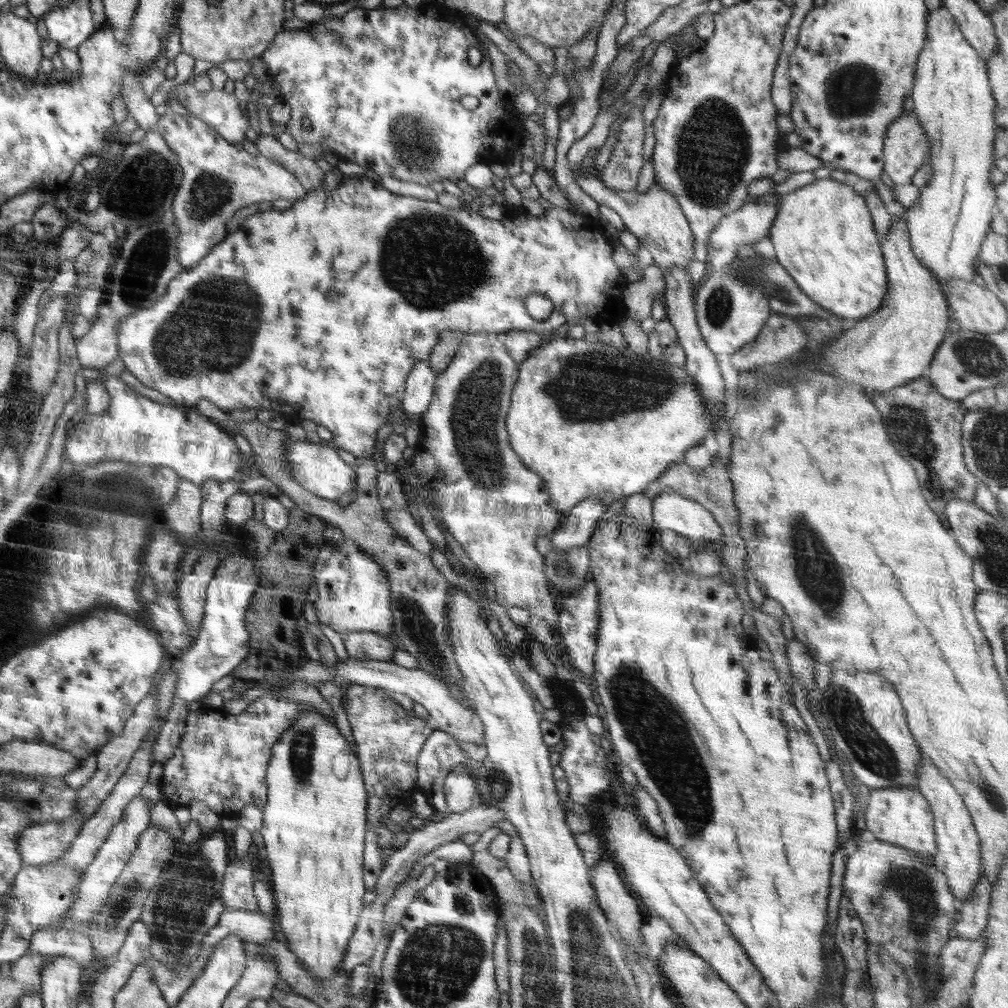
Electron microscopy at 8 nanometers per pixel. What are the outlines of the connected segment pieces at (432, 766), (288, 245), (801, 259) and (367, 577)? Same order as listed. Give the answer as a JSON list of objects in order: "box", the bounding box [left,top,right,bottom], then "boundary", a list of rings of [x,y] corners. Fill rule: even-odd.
[{"box":[418,730,471,816],"boundary":[[[435,730],[424,742],[419,757],[418,787],[428,798],[434,810],[448,816],[443,785],[445,778],[452,772],[454,766],[471,764],[466,759],[466,752],[458,745],[458,742],[440,730]]]},{"box":[118,168,629,458],"boundary":[[[536,168],[532,183],[538,188],[540,196],[551,202],[551,208],[546,210],[546,216],[542,218],[527,218],[521,206],[515,207],[504,202],[504,218],[494,220],[475,212],[469,206],[450,209],[443,206],[438,198],[430,200],[394,194],[380,186],[378,181],[362,176],[344,176],[332,192],[321,188],[307,193],[304,198],[296,200],[290,209],[281,211],[271,208],[269,211],[257,212],[244,220],[238,231],[227,233],[226,238],[212,247],[211,252],[194,268],[182,270],[180,275],[172,279],[168,283],[166,293],[158,297],[154,305],[136,309],[118,321],[118,356],[125,369],[131,372],[136,380],[162,393],[178,407],[192,409],[200,399],[207,399],[225,412],[273,410],[294,424],[300,424],[300,420],[304,420],[305,425],[311,422],[315,426],[320,425],[333,435],[331,446],[334,449],[342,448],[355,457],[369,458],[378,442],[378,430],[388,424],[393,409],[403,400],[406,378],[418,360],[428,360],[442,332],[458,332],[462,335],[486,332],[500,335],[524,330],[547,336],[564,324],[573,325],[583,322],[586,318],[620,323],[627,317],[624,289],[629,283],[626,282],[623,270],[612,260],[615,248],[607,236],[610,234],[609,228],[605,227],[599,218],[578,212],[560,190],[554,174],[548,174],[545,168]],[[354,254],[358,254],[358,266],[352,274],[352,270],[348,270],[348,262],[350,256],[354,258]],[[530,294],[542,294],[553,304],[552,314],[546,320],[532,318],[526,312],[524,301]]]},{"box":[766,179,888,323],"boundary":[[[816,179],[783,195],[766,244],[771,245],[778,263],[788,271],[804,294],[840,320],[856,323],[882,306],[888,290],[888,278],[880,241],[864,196],[851,186],[834,179]]]},{"box":[313,536,394,637],"boundary":[[[346,536],[334,541],[325,539],[320,545],[313,574],[318,590],[318,600],[313,605],[319,624],[341,634],[368,631],[391,637],[394,617],[388,573],[372,555],[364,553],[354,539]]]}]

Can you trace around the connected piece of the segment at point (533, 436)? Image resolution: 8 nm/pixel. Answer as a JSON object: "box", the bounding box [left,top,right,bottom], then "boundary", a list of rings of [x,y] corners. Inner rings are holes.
{"box":[506,337,718,518],"boundary":[[[557,337],[550,342],[544,342],[538,348],[530,350],[530,356],[518,364],[519,378],[514,386],[511,395],[511,404],[508,415],[506,415],[506,433],[509,446],[516,452],[516,456],[524,462],[526,468],[536,472],[543,482],[546,482],[546,490],[550,505],[557,509],[561,518],[574,509],[579,503],[589,497],[603,501],[606,507],[610,507],[614,502],[628,499],[631,494],[643,492],[649,483],[662,476],[664,470],[670,466],[671,462],[683,463],[684,453],[690,451],[692,447],[702,444],[705,435],[715,434],[715,426],[718,420],[705,410],[705,401],[697,388],[695,381],[687,374],[687,370],[678,369],[674,366],[662,363],[662,360],[651,356],[647,350],[644,354],[629,354],[628,352],[617,352],[614,348],[605,348],[602,344],[595,344],[584,339],[574,339],[572,337]]]}

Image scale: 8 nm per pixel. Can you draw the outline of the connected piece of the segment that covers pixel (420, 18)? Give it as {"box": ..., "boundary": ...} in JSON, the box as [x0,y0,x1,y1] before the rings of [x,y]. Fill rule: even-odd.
{"box":[261,5,527,187],"boundary":[[[407,5],[398,8],[365,9],[355,7],[351,11],[343,14],[343,16],[330,17],[329,20],[309,26],[301,30],[291,30],[280,32],[274,41],[270,42],[270,46],[261,54],[266,66],[268,66],[269,75],[267,80],[274,80],[280,86],[280,94],[282,94],[281,103],[288,103],[291,108],[291,118],[286,124],[287,131],[290,136],[298,143],[299,151],[316,163],[316,160],[324,158],[326,154],[332,154],[338,158],[338,162],[350,162],[350,164],[358,164],[365,171],[373,172],[378,176],[392,176],[404,182],[414,182],[422,186],[430,187],[434,182],[452,182],[456,184],[458,180],[465,177],[466,172],[476,164],[492,163],[500,161],[502,156],[512,154],[519,148],[520,140],[527,137],[522,126],[522,119],[518,118],[514,106],[503,97],[500,97],[498,84],[492,71],[492,62],[488,57],[488,50],[484,49],[482,41],[478,38],[472,28],[465,25],[458,26],[454,22],[442,20],[436,14],[432,14],[432,18],[426,16],[428,12],[420,10],[418,7],[410,7]],[[470,46],[479,48],[483,55],[481,63],[474,67],[470,65],[468,58],[468,50]],[[464,96],[476,96],[478,98],[478,106],[474,110],[468,110],[461,104],[461,98]]]}

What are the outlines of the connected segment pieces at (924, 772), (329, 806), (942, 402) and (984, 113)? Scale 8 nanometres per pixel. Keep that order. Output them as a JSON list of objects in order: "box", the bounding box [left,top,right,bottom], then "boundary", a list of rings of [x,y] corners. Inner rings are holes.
[{"box":[918,753,983,903],"boundary":[[[922,753],[922,760],[918,766],[918,788],[922,796],[929,802],[934,818],[934,832],[937,845],[937,867],[946,878],[948,888],[958,903],[968,900],[974,892],[974,886],[983,876],[981,866],[981,849],[979,834],[973,825],[962,797],[950,780],[932,764],[932,760]]]},{"box":[260,709,368,980],"boundary":[[[304,709],[272,747],[264,787],[267,801],[260,832],[268,855],[264,867],[273,881],[271,890],[277,904],[276,921],[284,931],[283,942],[288,949],[298,955],[312,975],[325,980],[340,974],[340,963],[356,929],[366,892],[363,853],[368,798],[361,762],[336,723],[330,722],[323,711]]]},{"box":[871,374,979,513],"boundary":[[[926,374],[888,392],[871,396],[898,454],[916,471],[928,507],[942,513],[950,500],[972,501],[979,485],[963,461],[962,420],[968,413],[960,401],[943,398]]]},{"box":[904,6,998,290],"boundary":[[[940,6],[936,10],[929,10],[926,19],[926,43],[917,58],[911,97],[914,102],[913,112],[930,140],[930,163],[934,174],[926,187],[919,188],[918,201],[906,210],[904,216],[908,222],[910,250],[920,260],[920,264],[936,276],[945,290],[950,280],[978,280],[978,252],[986,234],[992,229],[990,224],[998,202],[996,186],[991,183],[995,160],[996,103],[989,84],[987,63],[965,40],[952,13]]]}]

